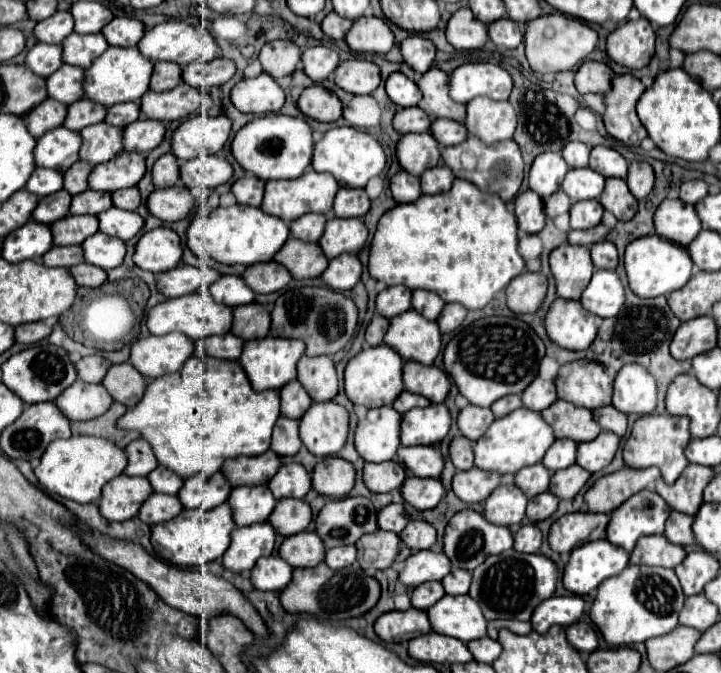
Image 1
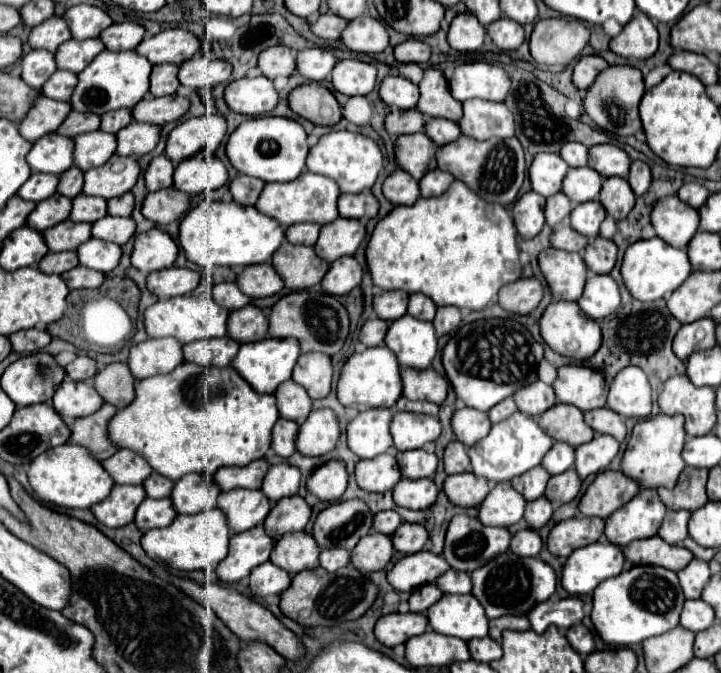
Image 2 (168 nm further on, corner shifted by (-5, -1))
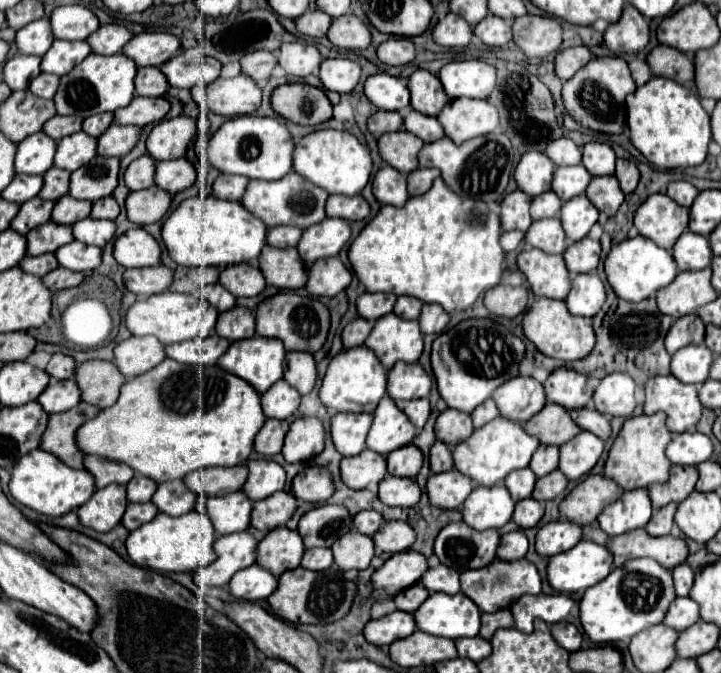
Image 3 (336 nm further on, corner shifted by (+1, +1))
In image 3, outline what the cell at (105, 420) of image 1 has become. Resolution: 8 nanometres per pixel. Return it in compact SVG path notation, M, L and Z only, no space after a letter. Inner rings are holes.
M80 402L72 410L50 414L48 416L48 430L44 430L40 448L60 458L66 466L80 470L84 468L82 460L84 454L76 446L76 430L90 418L98 414L98 408L86 402Z

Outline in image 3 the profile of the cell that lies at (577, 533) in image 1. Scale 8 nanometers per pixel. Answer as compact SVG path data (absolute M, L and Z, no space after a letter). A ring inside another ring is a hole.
M556 520L550 524L544 524L536 534L536 552L540 556L554 556L560 552L570 550L580 542L582 528L568 520Z

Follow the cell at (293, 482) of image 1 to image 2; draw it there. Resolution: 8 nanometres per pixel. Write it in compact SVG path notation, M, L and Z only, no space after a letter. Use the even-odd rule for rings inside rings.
M290 464L272 466L262 484L262 492L266 492L266 496L270 496L272 502L286 496L296 496L298 488L300 488L300 470Z

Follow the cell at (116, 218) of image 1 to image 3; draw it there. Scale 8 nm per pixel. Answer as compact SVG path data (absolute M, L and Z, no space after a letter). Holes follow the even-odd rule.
M86 218L86 220L72 224L74 240L78 240L82 244L92 244L98 248L104 248L106 242L110 242L114 238L114 232L116 232L116 224L110 220Z

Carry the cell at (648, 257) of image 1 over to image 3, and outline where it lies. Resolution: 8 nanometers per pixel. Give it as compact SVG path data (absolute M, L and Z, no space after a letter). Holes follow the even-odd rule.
M636 236L612 246L610 254L604 260L604 272L616 296L628 302L642 302L644 298L654 296L660 288L668 286L674 280L676 262L668 250L656 246L652 240L644 236Z

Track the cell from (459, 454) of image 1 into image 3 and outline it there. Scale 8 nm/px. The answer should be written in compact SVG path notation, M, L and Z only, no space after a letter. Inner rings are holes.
M434 442L430 448L430 470L432 472L448 472L454 468L452 462L452 450L444 442Z

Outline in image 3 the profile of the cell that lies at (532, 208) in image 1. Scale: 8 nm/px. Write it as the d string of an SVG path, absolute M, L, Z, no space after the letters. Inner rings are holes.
M514 190L510 194L506 194L506 198L500 204L500 222L502 222L502 230L522 230L526 232L532 224L530 218L530 202L532 198L528 194L524 194L522 190Z

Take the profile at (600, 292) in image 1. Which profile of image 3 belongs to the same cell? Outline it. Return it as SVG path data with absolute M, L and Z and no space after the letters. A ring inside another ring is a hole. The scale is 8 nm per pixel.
M576 274L566 296L568 312L574 316L594 316L606 300L606 290L596 274Z

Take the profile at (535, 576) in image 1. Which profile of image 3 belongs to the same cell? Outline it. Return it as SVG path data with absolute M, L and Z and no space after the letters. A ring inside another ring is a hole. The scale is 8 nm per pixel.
M524 558L516 562L494 560L480 570L468 570L460 574L460 584L462 584L462 594L466 594L482 612L496 612L496 610L508 608L520 596L524 594L536 596L542 590L542 580L540 580L536 566Z

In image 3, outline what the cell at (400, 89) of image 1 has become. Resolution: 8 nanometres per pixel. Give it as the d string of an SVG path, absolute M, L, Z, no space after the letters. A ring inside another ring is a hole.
M374 74L364 84L366 98L380 110L390 112L404 112L410 106L408 88L390 74Z

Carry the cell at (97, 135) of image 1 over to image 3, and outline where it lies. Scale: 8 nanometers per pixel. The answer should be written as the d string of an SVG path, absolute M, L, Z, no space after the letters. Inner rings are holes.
M76 132L68 138L58 140L54 166L72 172L72 170L88 164L94 156L96 156L96 140L84 132Z

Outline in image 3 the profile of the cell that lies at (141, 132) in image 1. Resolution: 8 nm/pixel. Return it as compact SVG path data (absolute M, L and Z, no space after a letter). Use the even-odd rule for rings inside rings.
M112 124L100 138L96 140L96 152L98 156L116 156L122 158L126 156L138 142L140 128L136 126L122 126L122 124Z

